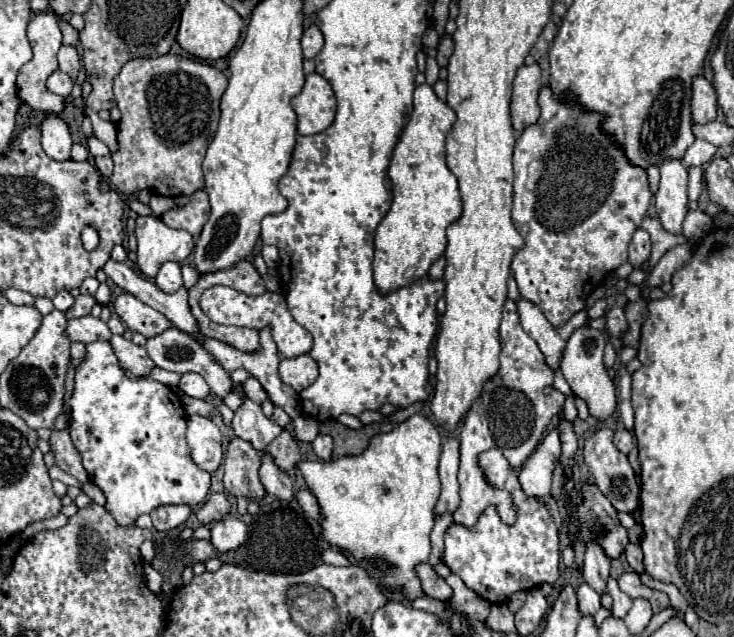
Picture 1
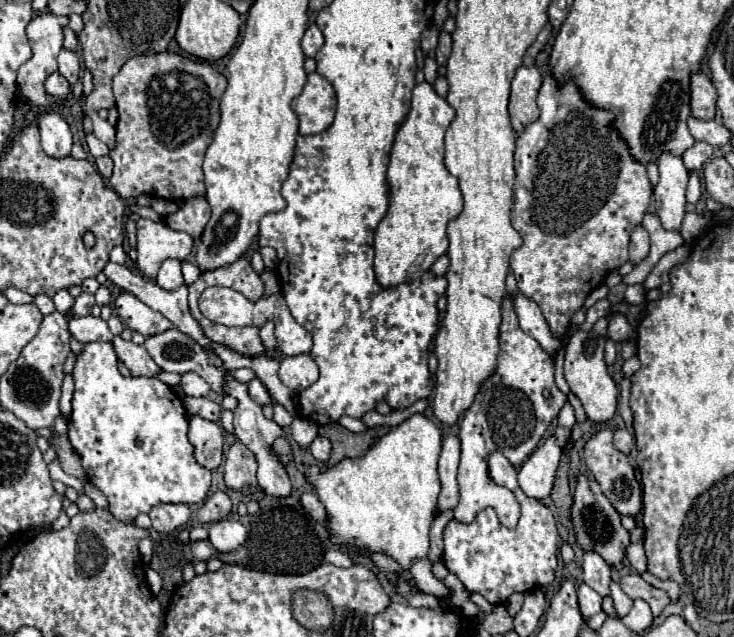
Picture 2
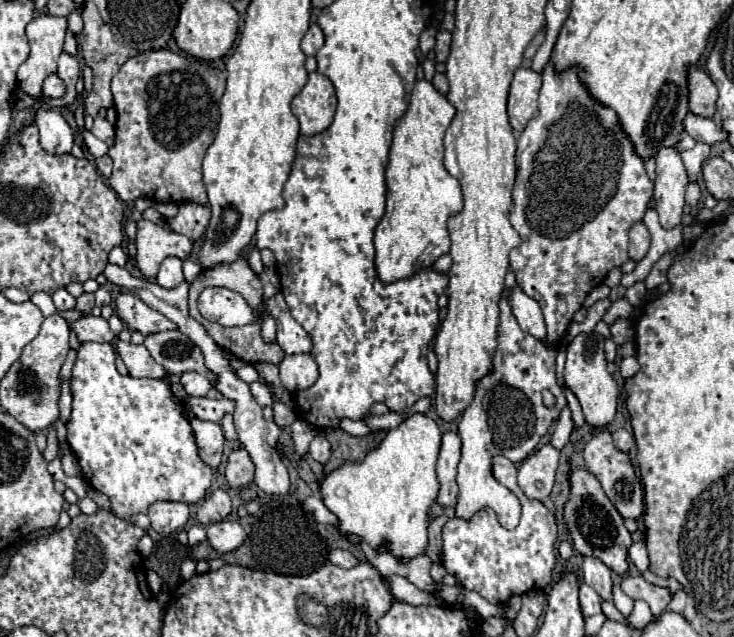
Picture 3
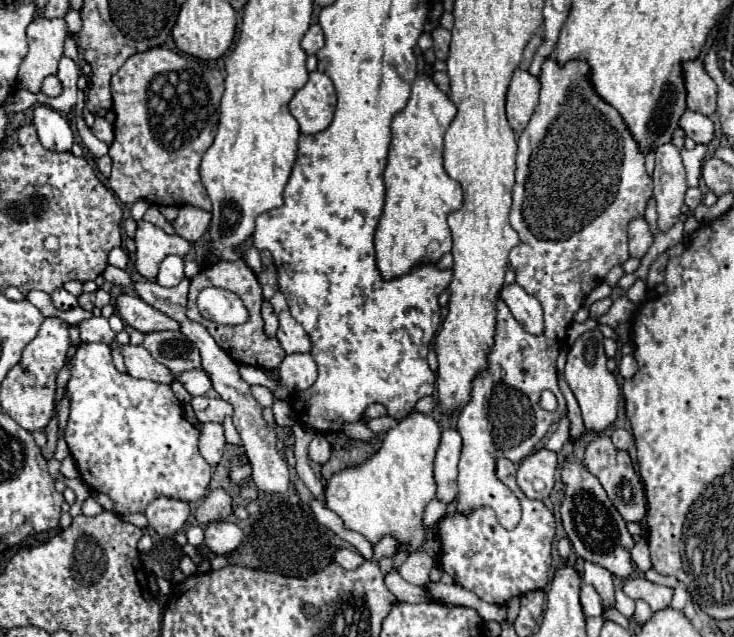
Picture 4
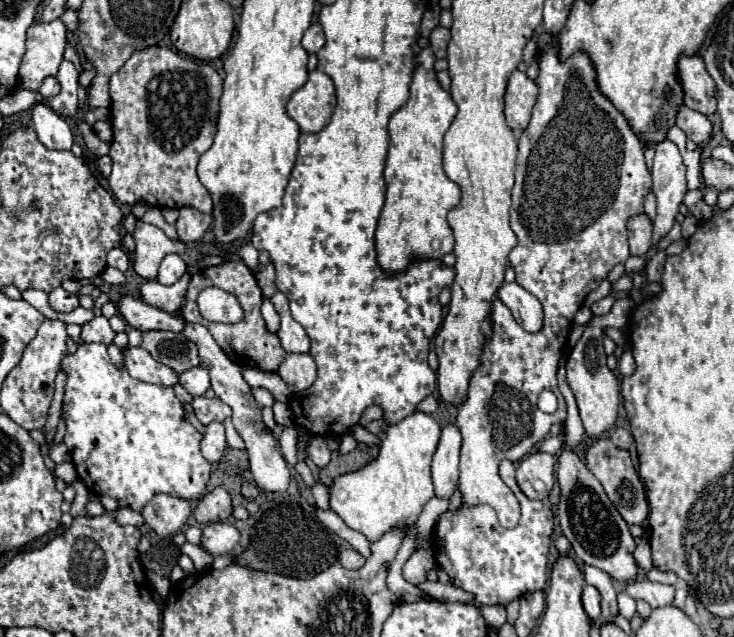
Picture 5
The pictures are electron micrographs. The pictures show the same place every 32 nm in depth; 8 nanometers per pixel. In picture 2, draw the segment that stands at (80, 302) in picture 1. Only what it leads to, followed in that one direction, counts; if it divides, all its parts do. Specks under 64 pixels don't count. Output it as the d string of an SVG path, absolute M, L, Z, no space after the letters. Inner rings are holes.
M82 293L76 298L76 304L70 312L72 312L72 316L88 316L92 312L94 304L96 304L94 294Z

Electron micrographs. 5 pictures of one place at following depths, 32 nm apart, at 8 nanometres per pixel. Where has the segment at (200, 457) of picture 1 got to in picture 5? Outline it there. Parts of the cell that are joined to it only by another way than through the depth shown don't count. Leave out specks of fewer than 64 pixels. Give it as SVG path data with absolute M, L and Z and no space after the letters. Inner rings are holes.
M210 422L206 426L206 434L202 436L202 456L214 464L222 458L226 450L226 434L222 422Z

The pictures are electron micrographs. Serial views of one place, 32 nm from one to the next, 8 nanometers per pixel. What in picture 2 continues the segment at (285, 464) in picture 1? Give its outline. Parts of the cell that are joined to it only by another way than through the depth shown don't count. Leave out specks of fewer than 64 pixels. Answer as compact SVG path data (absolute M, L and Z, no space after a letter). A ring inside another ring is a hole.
M278 438L272 448L274 448L274 452L280 454L280 460L282 460L282 462L290 462L290 458L292 458L292 454L290 454L290 444L288 444L284 438Z

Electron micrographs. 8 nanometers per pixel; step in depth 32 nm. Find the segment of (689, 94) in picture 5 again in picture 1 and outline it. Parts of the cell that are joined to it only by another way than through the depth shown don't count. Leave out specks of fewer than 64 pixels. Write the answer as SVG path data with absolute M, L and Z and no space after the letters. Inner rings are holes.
M696 76L692 82L692 120L698 124L716 120L716 90L714 86L704 78Z

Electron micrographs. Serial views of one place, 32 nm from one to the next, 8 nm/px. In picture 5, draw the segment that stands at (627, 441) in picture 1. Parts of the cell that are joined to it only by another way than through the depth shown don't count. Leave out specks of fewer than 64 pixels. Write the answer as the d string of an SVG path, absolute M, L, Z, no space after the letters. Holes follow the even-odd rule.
M616 428L612 434L610 434L610 440L618 446L618 448L630 448L634 444L634 438L628 430L624 428Z

